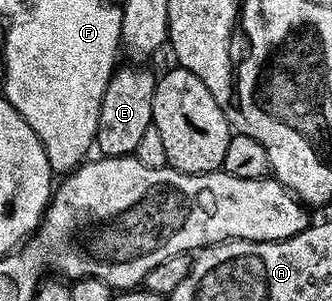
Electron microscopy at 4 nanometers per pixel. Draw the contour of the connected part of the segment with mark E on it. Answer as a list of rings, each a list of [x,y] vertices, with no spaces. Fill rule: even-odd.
[[[120,66],[112,73],[102,98],[102,110],[98,114],[95,147],[100,156],[131,156],[135,153],[142,134],[152,127],[156,82],[157,77],[151,76],[144,68]]]

